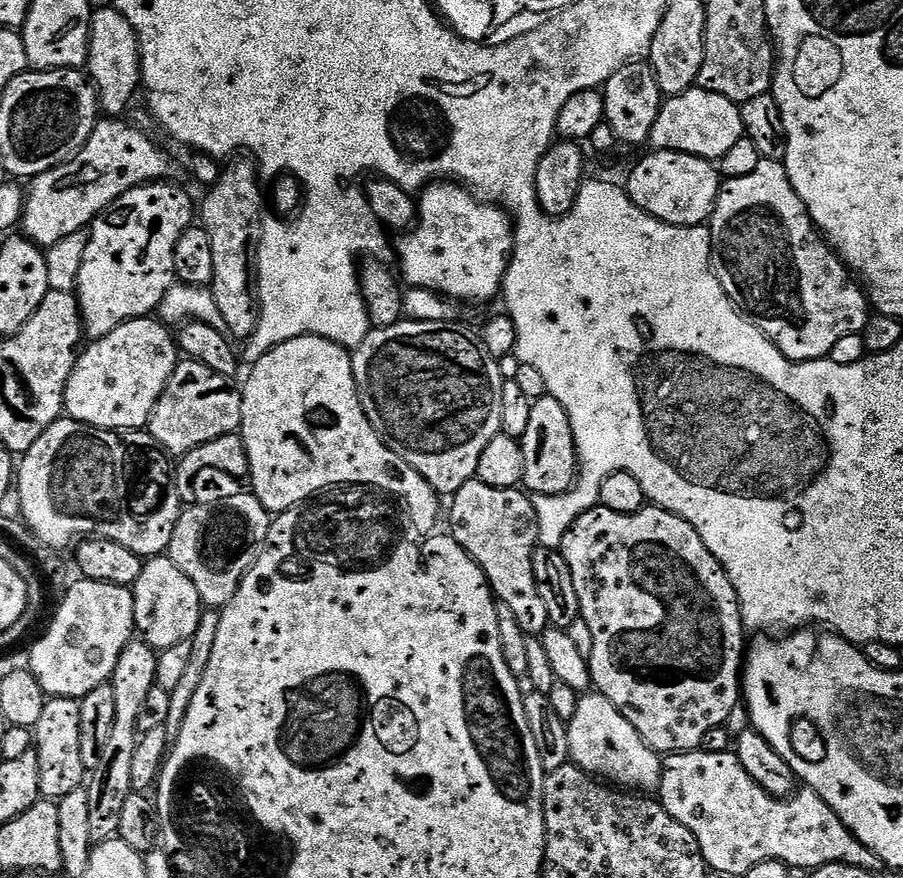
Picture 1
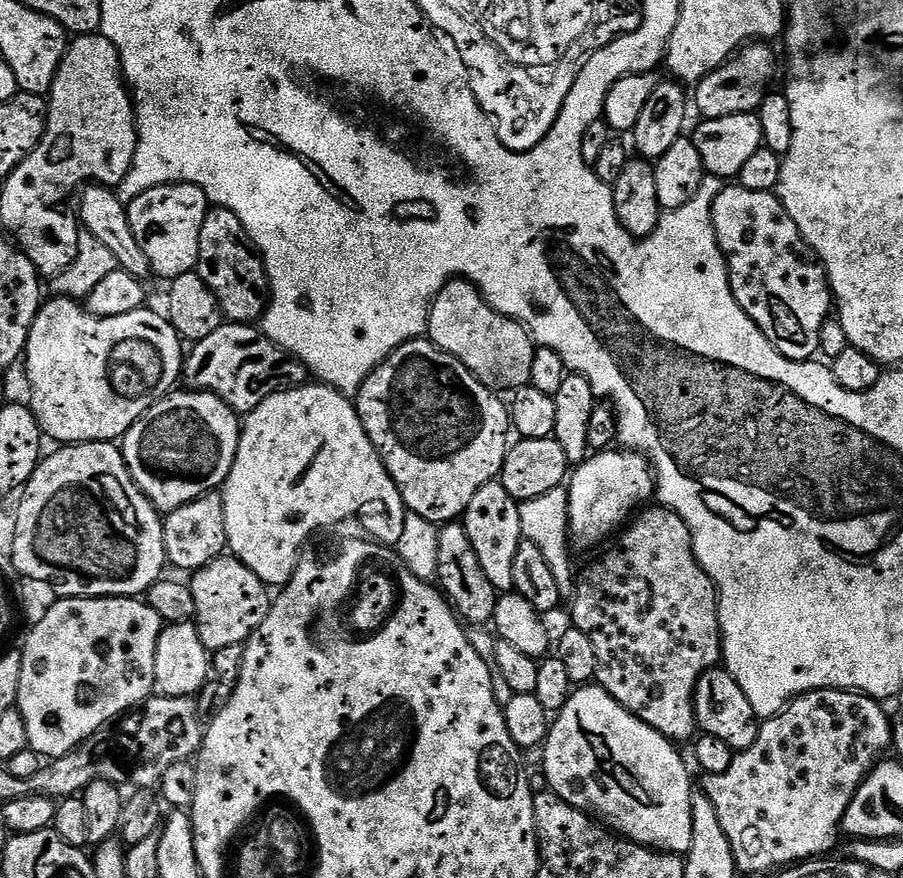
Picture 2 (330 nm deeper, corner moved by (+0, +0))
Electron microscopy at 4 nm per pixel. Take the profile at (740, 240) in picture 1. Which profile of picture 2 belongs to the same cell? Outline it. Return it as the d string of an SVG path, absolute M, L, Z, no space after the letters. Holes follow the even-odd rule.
M739 186L721 187L712 207L716 241L728 262L728 281L738 306L762 330L762 334L787 360L810 360L820 352L820 331L834 308L828 273L798 230L794 218L786 214L775 192L746 190Z

